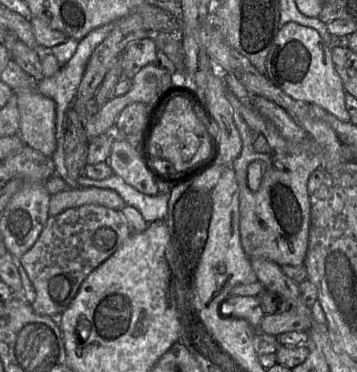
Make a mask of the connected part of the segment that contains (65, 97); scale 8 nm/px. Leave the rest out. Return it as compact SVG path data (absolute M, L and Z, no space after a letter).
M117 21L108 23L96 29L90 31L83 39L78 41L78 46L74 55L69 59L69 61L63 65L60 70L51 77L44 77L41 81L36 83L36 89L44 96L51 98L56 103L56 142L57 147L51 159L56 165L56 174L62 178L66 178L67 167L65 163L65 128L64 128L64 117L67 109L72 106L78 87L80 85L81 79L84 75L87 63L100 43L107 37L110 31L115 27Z

